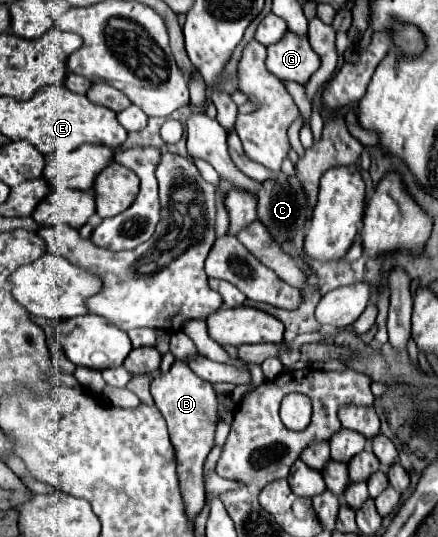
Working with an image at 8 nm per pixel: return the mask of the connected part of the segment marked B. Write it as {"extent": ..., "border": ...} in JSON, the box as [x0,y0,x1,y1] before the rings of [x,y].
{"extent":[151,360,219,520],"border":[[[175,360],[169,372],[155,372],[151,382],[151,394],[155,406],[167,420],[169,436],[175,446],[177,454],[177,474],[183,492],[183,500],[187,504],[187,516],[195,520],[199,510],[205,504],[205,490],[203,490],[203,462],[213,448],[213,434],[215,424],[219,420],[217,414],[217,400],[211,382],[203,382],[183,360]]]}

